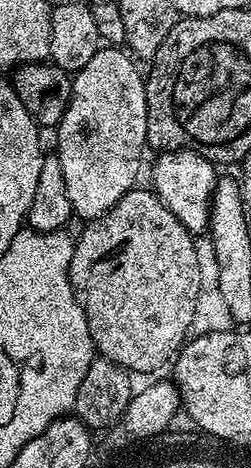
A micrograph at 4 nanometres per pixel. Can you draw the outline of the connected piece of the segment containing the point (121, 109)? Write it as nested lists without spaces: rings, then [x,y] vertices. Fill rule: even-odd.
[[[105,46],[98,50],[95,58],[91,58],[91,62],[87,62],[87,66],[80,68],[72,77],[70,100],[66,104],[66,110],[62,116],[61,123],[55,128],[55,133],[57,133],[57,149],[55,149],[55,155],[59,166],[63,170],[67,198],[70,199],[74,213],[77,216],[81,215],[83,218],[82,221],[85,222],[96,220],[98,216],[101,216],[107,210],[111,210],[111,206],[115,206],[115,202],[119,202],[119,198],[123,198],[123,194],[127,194],[130,188],[138,183],[137,171],[141,168],[141,151],[146,151],[147,148],[147,94],[145,93],[146,77],[133,63],[135,63],[134,57],[120,47]]]

